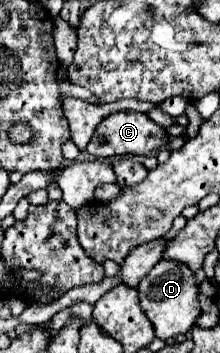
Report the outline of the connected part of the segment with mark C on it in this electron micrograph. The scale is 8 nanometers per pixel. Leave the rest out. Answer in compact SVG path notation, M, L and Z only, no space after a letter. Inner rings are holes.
M122 110L106 116L100 126L96 126L96 132L92 140L88 142L88 152L96 158L108 158L116 154L136 154L136 156L148 156L154 150L160 150L168 144L168 134L162 126L158 126L148 114Z

